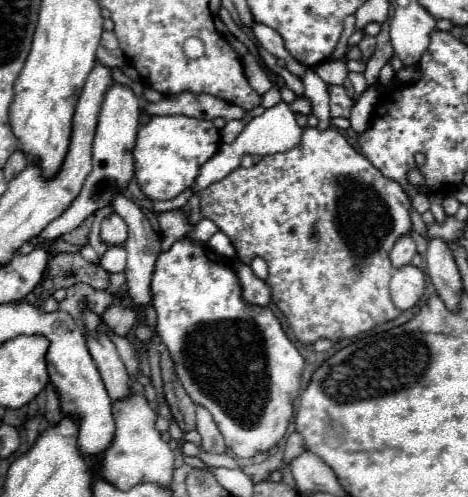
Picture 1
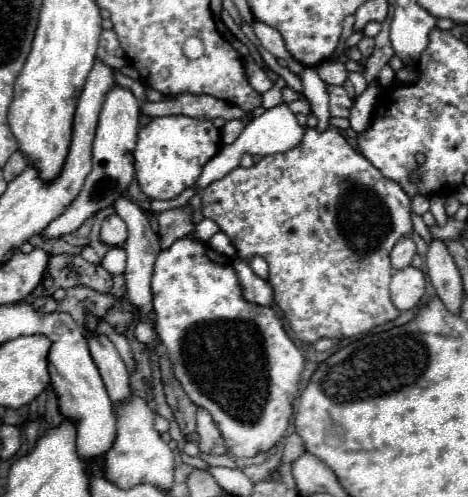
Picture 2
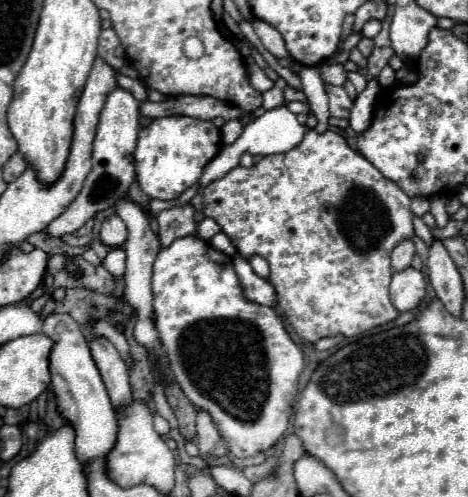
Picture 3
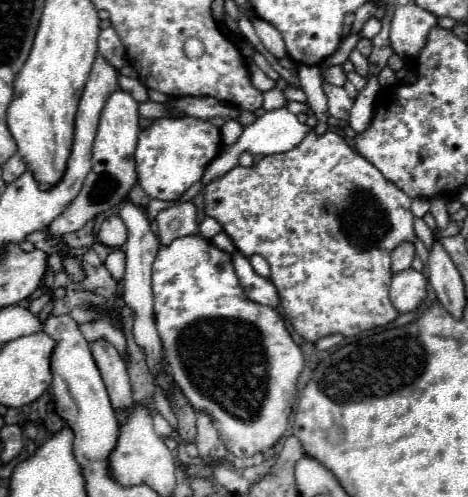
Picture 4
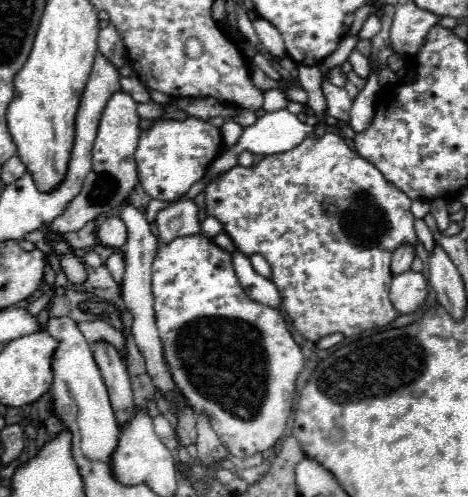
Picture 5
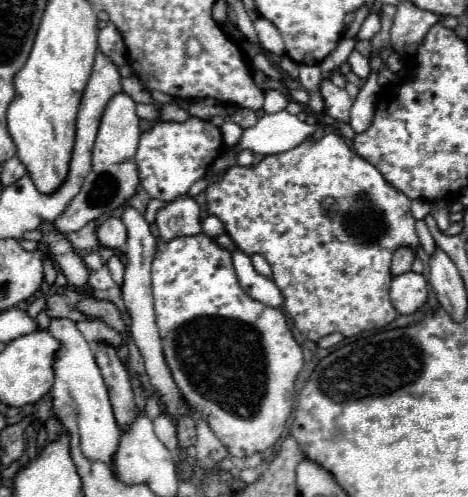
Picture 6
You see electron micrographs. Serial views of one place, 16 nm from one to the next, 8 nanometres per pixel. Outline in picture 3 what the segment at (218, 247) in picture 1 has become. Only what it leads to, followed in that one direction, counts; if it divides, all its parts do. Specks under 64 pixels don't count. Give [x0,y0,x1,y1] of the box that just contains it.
[210,232,236,258]

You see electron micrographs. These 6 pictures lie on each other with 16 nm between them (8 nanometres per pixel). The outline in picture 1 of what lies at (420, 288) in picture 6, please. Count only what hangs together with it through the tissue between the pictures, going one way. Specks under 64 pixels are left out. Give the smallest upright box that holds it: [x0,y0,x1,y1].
[390,264,426,310]

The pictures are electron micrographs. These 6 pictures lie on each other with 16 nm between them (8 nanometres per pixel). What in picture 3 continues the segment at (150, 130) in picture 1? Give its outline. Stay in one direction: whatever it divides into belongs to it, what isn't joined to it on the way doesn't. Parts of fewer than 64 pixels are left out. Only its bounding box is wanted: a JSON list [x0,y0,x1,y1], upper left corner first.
[134,116,220,200]

